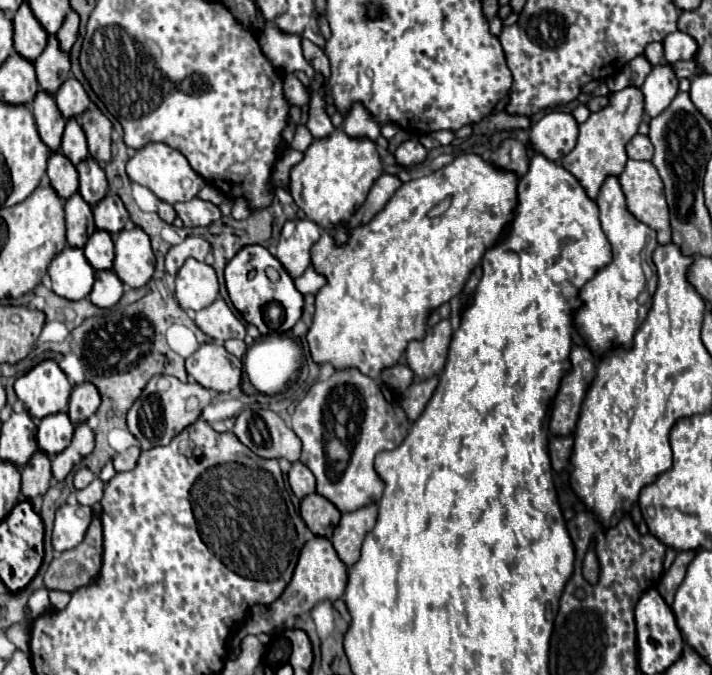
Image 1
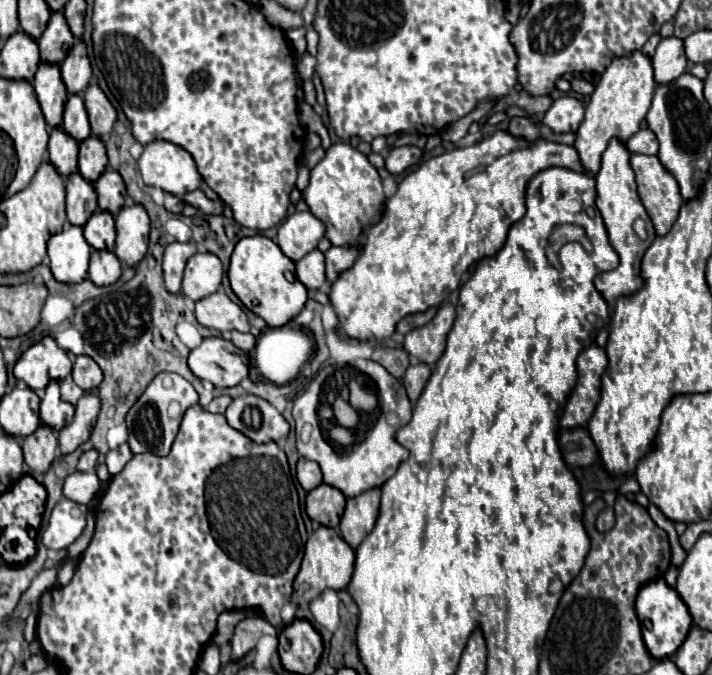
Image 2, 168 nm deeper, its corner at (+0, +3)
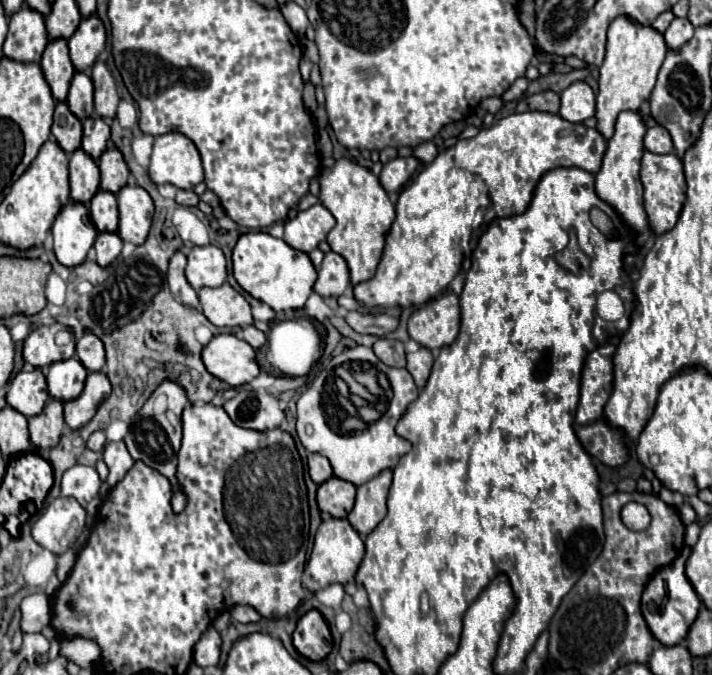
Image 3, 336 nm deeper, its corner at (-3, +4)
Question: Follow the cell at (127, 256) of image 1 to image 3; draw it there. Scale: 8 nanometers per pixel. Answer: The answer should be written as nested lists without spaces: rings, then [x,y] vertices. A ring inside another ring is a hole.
[[[124,187],[116,193],[120,225],[118,235],[124,243],[142,245],[150,231],[150,221],[154,213],[154,203],[142,187]]]

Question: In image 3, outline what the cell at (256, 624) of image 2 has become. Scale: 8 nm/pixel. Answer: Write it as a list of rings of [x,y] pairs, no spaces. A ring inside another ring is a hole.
[[[238,605],[238,607],[232,607],[230,609],[230,615],[232,615],[232,619],[236,619],[236,621],[240,621],[240,623],[256,623],[256,621],[260,621],[262,617],[252,609],[252,607],[242,607],[242,605]]]

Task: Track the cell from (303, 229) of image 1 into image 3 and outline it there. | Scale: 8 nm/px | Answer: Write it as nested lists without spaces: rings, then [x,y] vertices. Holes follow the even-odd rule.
[[[316,203],[310,209],[300,211],[294,219],[286,221],[284,241],[296,251],[310,253],[318,247],[320,241],[326,239],[334,223],[336,219],[332,217],[332,213],[322,203]]]

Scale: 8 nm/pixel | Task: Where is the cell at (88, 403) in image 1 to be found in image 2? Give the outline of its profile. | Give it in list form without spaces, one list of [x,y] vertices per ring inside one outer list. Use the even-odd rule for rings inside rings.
[[[77,356],[75,362],[73,362],[73,382],[87,390],[87,392],[95,392],[97,386],[101,384],[103,380],[103,374],[101,374],[101,368],[97,366],[97,362],[89,356]]]

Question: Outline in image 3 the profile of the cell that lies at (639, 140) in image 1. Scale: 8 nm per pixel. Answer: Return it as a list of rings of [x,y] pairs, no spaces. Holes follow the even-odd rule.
[[[656,125],[646,131],[644,147],[652,153],[672,153],[672,139],[664,127]]]

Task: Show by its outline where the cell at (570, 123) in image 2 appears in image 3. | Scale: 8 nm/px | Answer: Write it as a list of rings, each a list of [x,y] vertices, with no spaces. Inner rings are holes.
[[[576,81],[564,89],[560,101],[560,117],[570,123],[582,123],[594,115],[594,93],[584,81]]]

